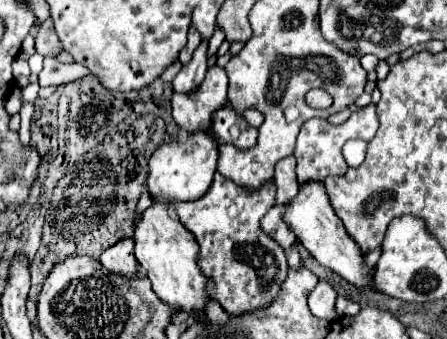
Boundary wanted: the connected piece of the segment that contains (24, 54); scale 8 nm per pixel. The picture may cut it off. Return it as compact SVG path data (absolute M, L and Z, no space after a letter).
M36 22L36 24L32 27L29 34L23 41L21 45L21 50L19 51L17 57L28 60L36 51L35 51L35 37L37 35L37 32L39 30L39 25Z

